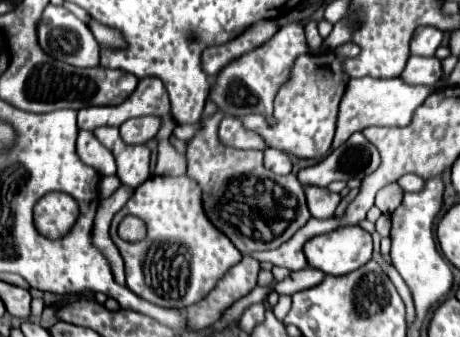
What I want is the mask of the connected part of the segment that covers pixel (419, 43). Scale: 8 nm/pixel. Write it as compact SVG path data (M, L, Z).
M419 26L419 30L415 30L415 38L411 38L411 54L433 56L441 42L443 42L441 30L435 30L433 26Z

